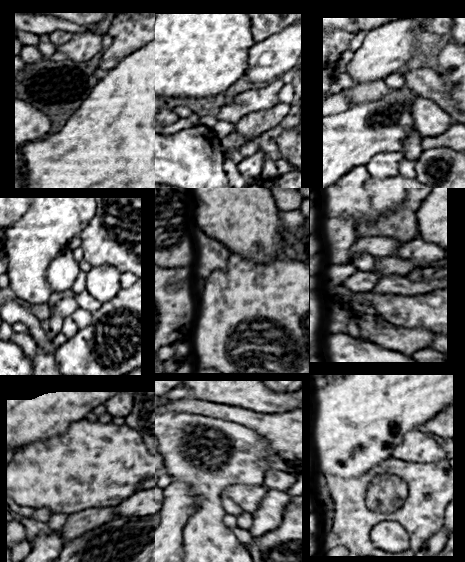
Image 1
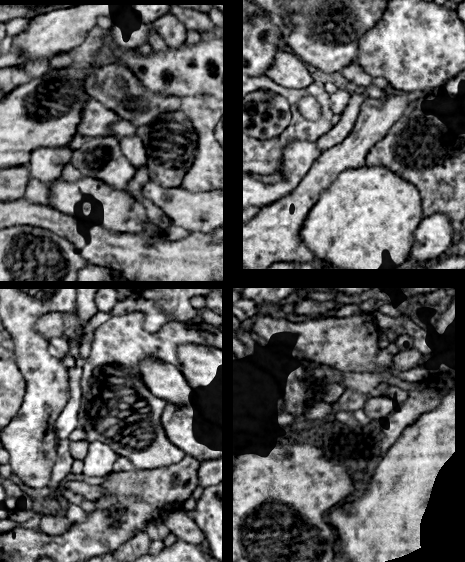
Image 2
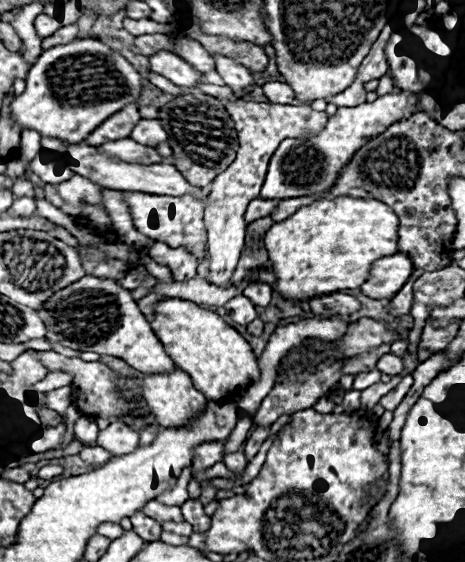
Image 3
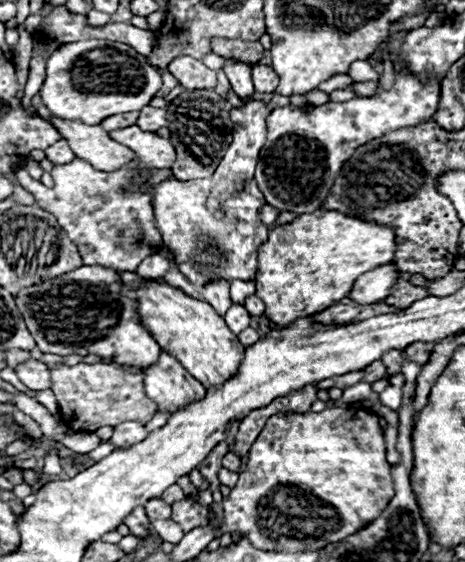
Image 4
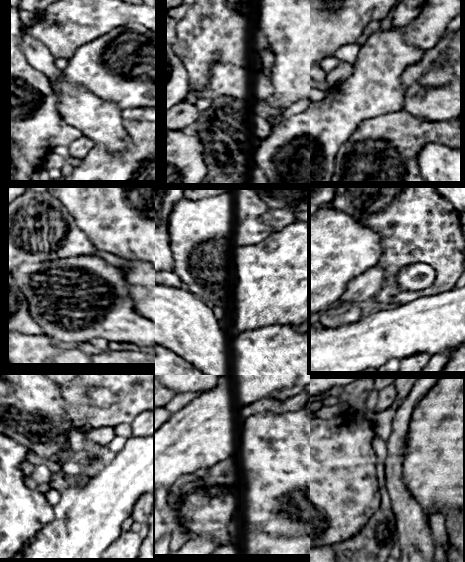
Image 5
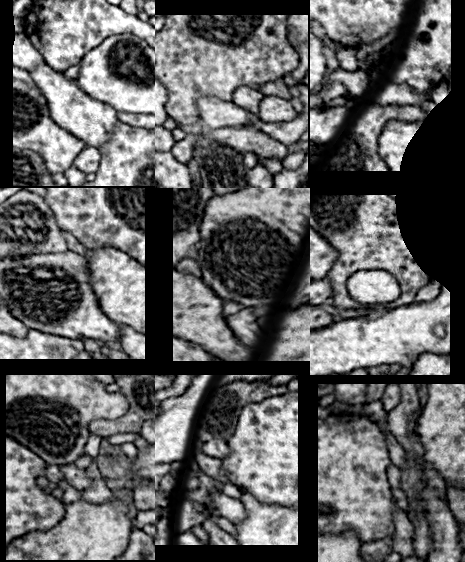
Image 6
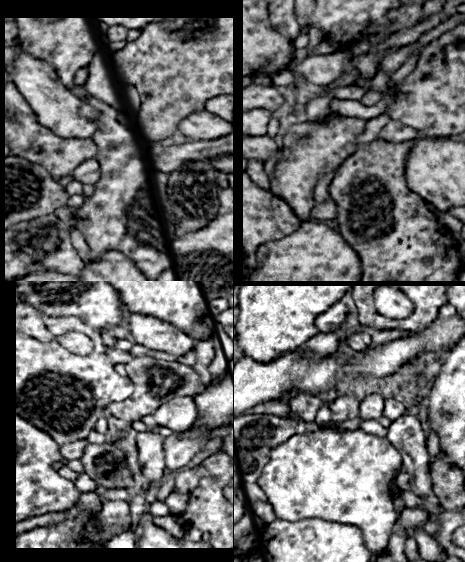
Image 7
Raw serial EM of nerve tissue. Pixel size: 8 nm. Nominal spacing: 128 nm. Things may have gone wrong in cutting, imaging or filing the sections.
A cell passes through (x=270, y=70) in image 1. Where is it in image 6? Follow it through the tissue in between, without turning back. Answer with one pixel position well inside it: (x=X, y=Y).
(x=316, y=293)

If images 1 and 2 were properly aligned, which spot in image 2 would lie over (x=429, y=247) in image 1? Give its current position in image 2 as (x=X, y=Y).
(x=322, y=254)

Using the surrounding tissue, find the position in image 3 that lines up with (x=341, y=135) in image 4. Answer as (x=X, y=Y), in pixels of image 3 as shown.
(x=343, y=137)

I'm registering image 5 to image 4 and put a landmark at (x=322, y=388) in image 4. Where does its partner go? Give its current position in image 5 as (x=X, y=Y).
(x=312, y=396)

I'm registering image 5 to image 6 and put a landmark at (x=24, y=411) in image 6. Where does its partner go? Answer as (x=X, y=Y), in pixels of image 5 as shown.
(x=10, y=410)

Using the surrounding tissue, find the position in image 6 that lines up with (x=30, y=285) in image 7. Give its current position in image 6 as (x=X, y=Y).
(x=6, y=292)

